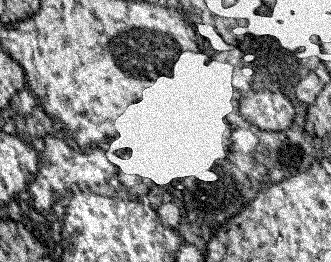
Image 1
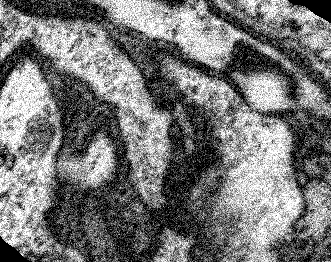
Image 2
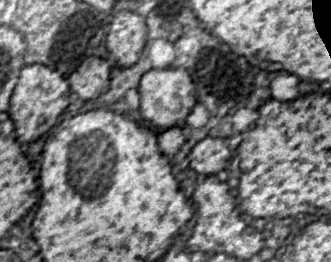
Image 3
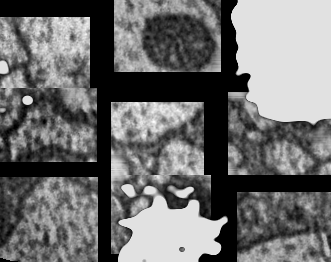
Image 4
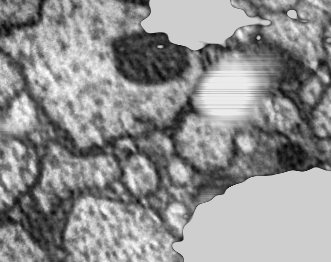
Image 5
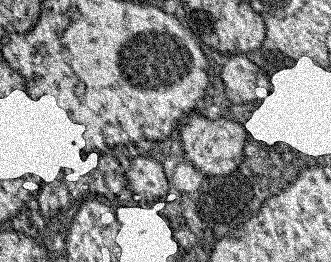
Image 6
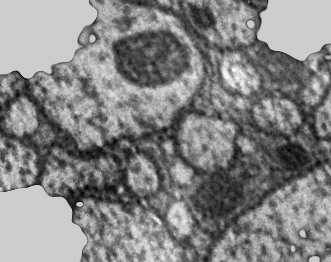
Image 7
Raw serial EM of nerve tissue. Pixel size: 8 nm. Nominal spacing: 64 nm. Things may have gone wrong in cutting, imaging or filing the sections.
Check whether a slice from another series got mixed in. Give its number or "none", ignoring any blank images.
2

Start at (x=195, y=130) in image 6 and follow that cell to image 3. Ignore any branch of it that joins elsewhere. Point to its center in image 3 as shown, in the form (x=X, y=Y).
(x=168, y=94)

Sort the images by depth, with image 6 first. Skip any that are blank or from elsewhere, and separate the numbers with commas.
6, 4, 7, 5, 1, 3

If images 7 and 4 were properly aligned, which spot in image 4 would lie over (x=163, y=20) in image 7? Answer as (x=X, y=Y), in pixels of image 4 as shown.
(x=201, y=9)

